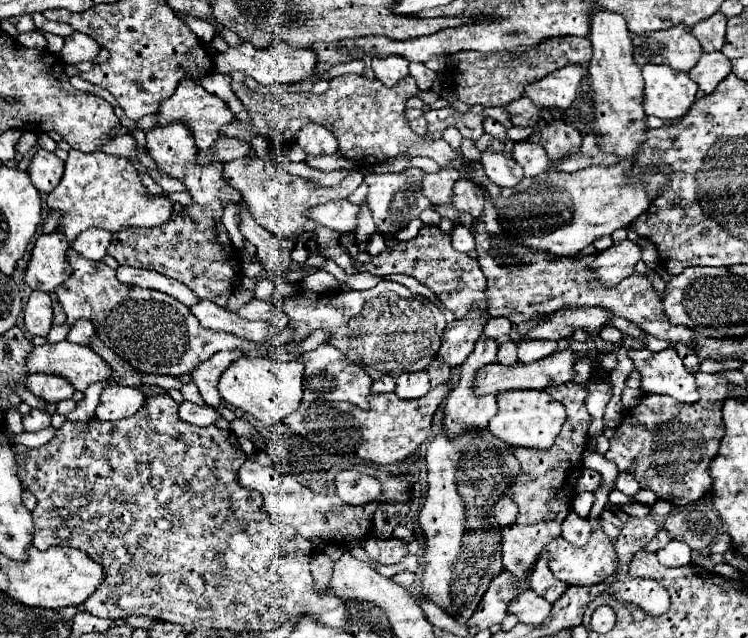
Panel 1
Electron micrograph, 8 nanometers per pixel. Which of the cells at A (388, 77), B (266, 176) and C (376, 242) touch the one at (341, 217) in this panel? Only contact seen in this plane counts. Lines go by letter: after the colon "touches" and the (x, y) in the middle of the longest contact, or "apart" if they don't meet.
A: apart
B: touches (320, 204)
C: apart

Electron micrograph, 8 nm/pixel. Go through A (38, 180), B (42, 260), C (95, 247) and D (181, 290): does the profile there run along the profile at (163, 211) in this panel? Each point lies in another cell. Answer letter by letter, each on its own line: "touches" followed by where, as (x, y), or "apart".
A: touches (58, 182)
B: touches (64, 234)
C: touches (91, 228)
D: apart

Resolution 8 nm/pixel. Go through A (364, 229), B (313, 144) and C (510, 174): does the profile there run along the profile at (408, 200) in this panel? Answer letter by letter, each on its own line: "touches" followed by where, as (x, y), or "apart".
A: touches (371, 214)
B: apart
C: apart

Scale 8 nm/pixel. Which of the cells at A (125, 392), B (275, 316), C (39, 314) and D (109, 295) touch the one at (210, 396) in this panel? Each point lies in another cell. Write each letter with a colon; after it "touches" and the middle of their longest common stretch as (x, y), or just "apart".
A: apart
B: apart
C: apart
D: touches (215, 353)

